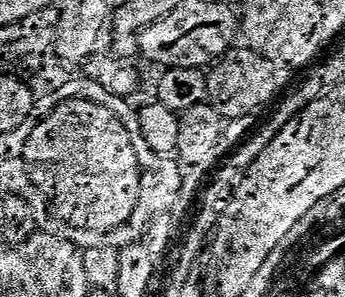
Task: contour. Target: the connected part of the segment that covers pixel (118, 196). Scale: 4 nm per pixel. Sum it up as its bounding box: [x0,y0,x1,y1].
[23,100,141,232]

